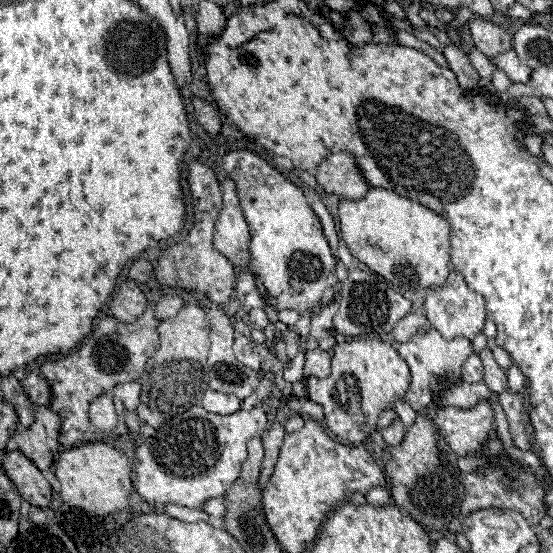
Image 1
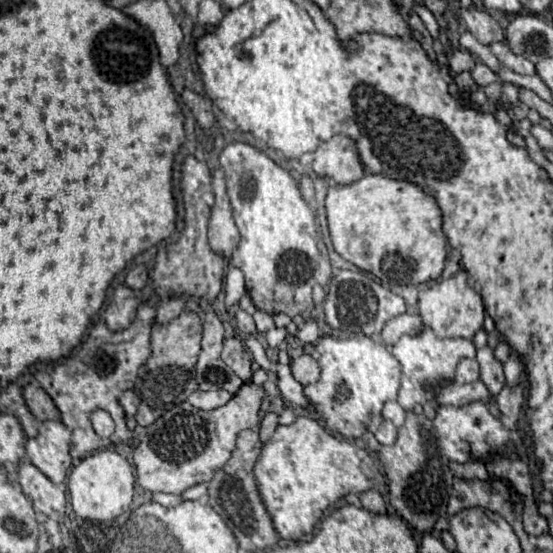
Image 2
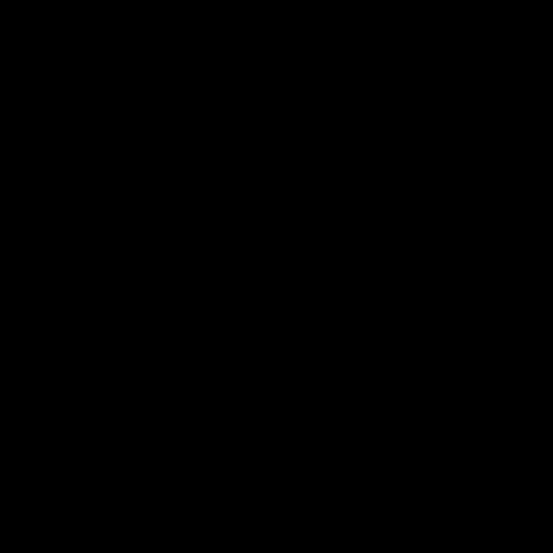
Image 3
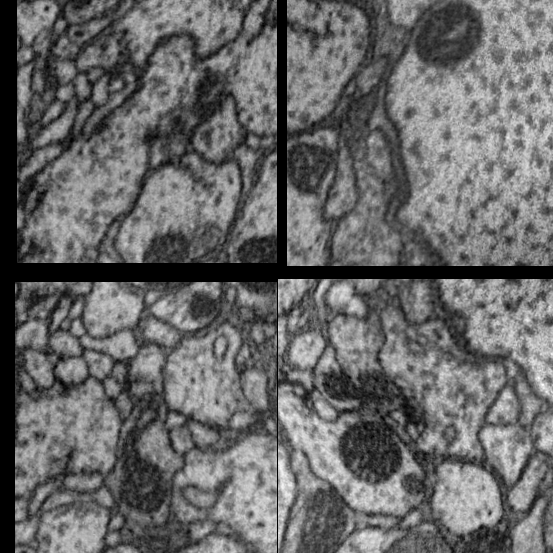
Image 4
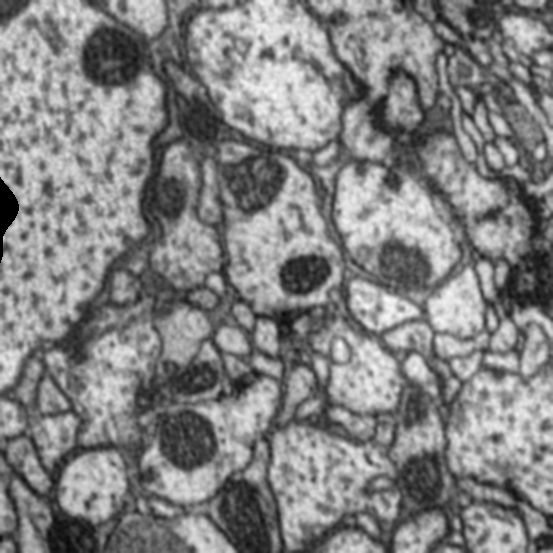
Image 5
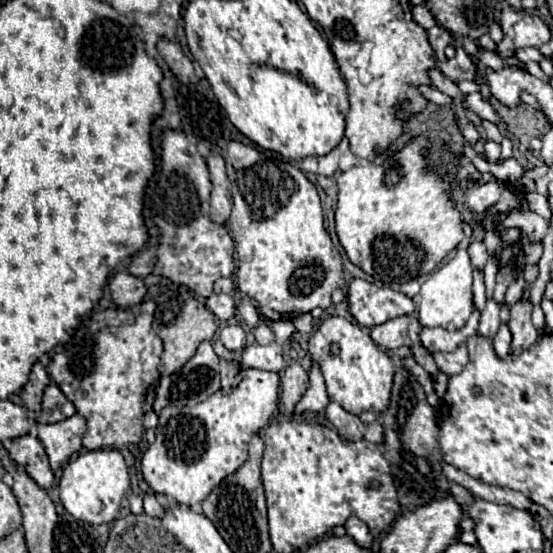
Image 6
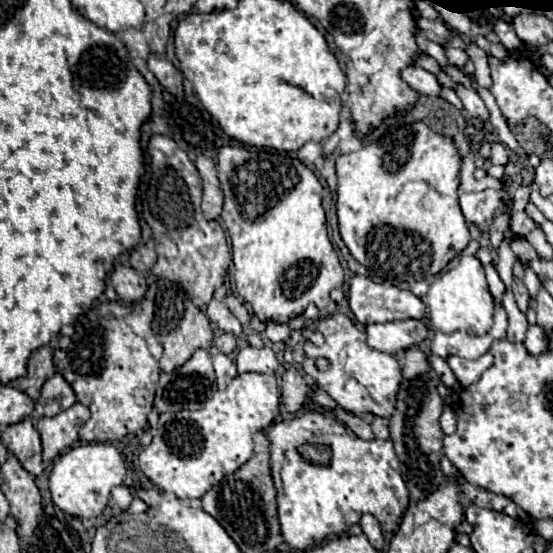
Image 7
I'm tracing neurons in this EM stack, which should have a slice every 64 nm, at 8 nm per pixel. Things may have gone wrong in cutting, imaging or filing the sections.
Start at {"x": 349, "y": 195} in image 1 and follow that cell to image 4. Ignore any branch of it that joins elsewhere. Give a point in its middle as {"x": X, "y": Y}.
{"x": 215, "y": 136}

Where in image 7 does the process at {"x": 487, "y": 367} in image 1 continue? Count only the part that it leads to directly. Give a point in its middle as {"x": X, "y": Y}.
{"x": 518, "y": 326}

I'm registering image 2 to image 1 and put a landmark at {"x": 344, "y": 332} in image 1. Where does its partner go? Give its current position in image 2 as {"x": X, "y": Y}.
{"x": 332, "y": 336}

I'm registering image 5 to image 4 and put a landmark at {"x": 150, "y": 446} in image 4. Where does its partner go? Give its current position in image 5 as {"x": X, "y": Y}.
{"x": 418, "y": 444}

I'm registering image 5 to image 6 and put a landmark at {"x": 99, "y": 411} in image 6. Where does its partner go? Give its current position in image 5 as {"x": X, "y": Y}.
{"x": 96, "y": 406}

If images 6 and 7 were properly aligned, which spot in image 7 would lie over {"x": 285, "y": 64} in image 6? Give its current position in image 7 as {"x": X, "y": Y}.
{"x": 278, "y": 65}

